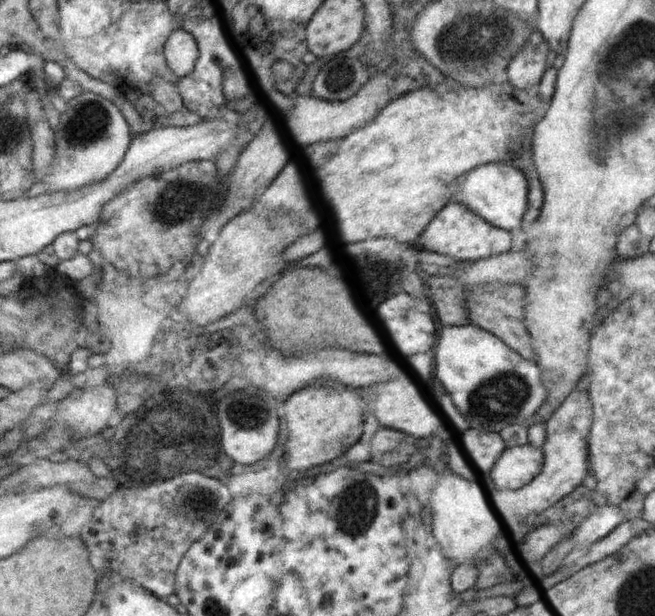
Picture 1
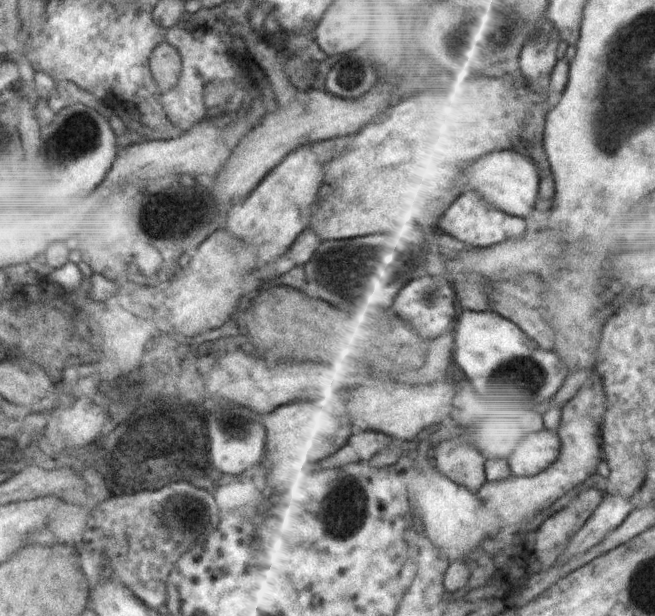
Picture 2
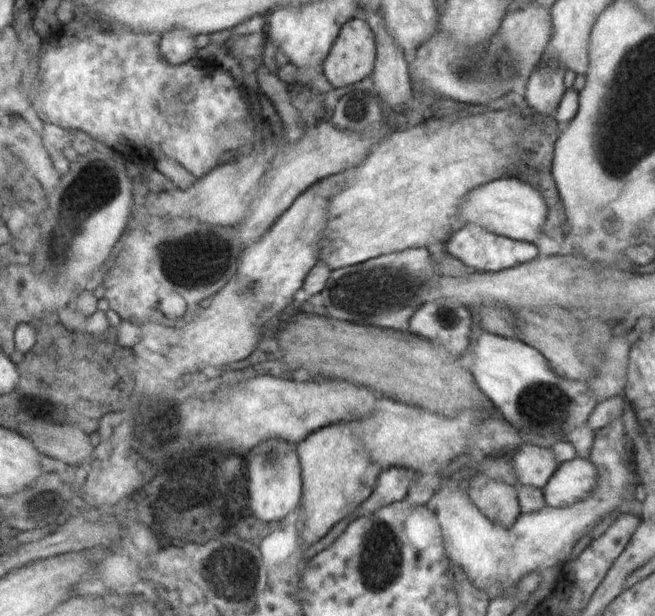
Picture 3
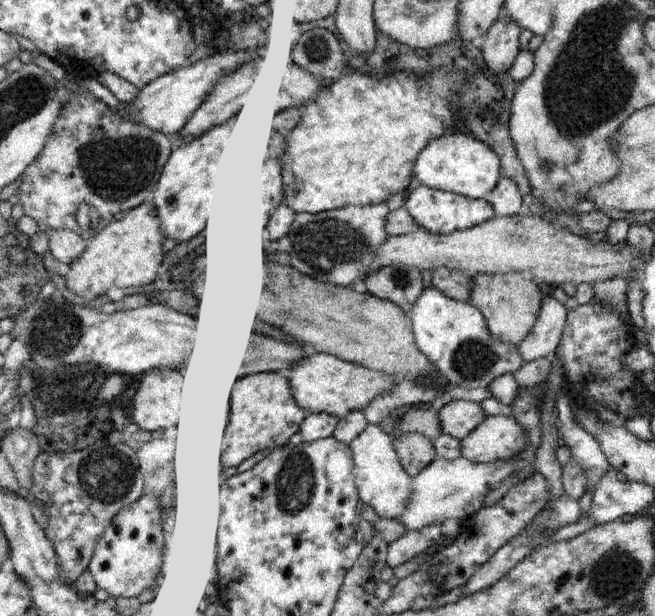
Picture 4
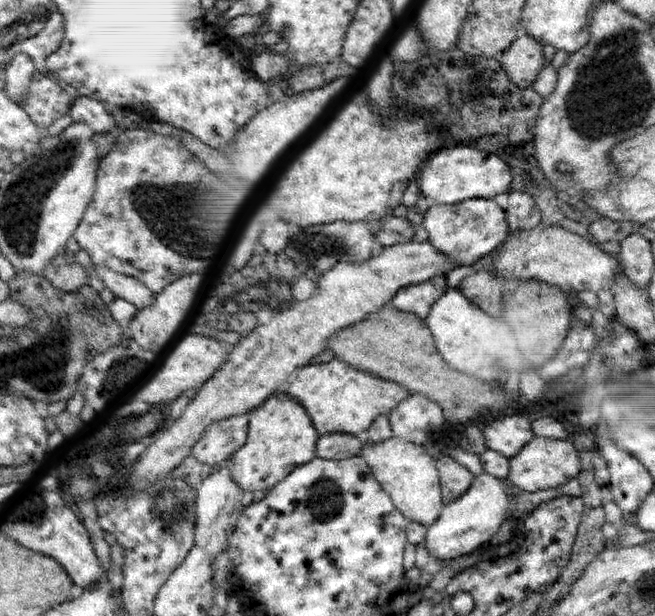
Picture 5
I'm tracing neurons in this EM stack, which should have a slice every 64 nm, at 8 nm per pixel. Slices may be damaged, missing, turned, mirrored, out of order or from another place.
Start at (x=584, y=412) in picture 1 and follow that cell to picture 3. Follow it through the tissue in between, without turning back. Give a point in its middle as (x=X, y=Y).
(x=544, y=538)

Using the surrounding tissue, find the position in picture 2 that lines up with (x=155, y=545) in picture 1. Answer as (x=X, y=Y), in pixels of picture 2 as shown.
(x=145, y=554)

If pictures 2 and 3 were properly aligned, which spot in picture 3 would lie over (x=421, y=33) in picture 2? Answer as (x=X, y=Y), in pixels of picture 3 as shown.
(x=425, y=63)

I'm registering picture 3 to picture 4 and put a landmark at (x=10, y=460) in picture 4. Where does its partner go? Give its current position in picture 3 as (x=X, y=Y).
(x=132, y=559)

